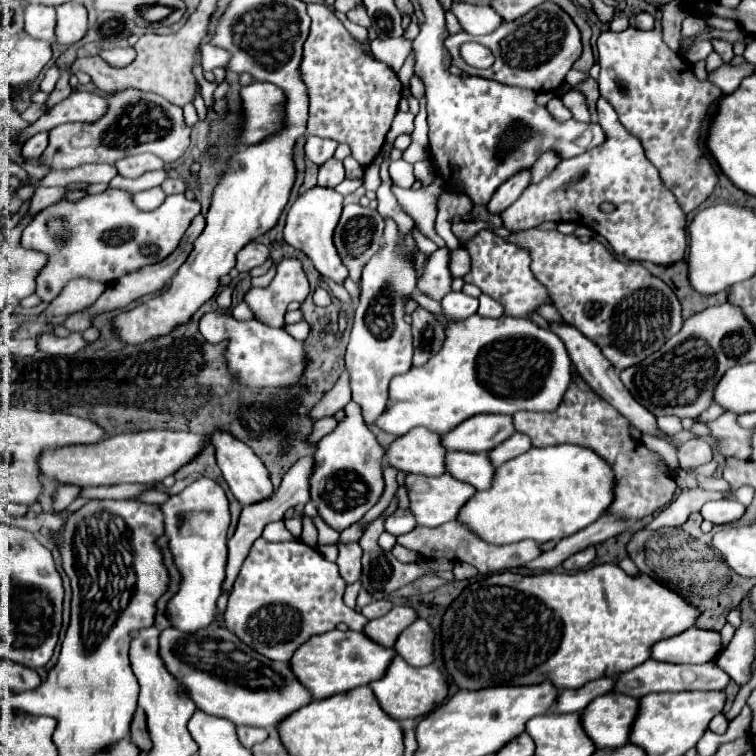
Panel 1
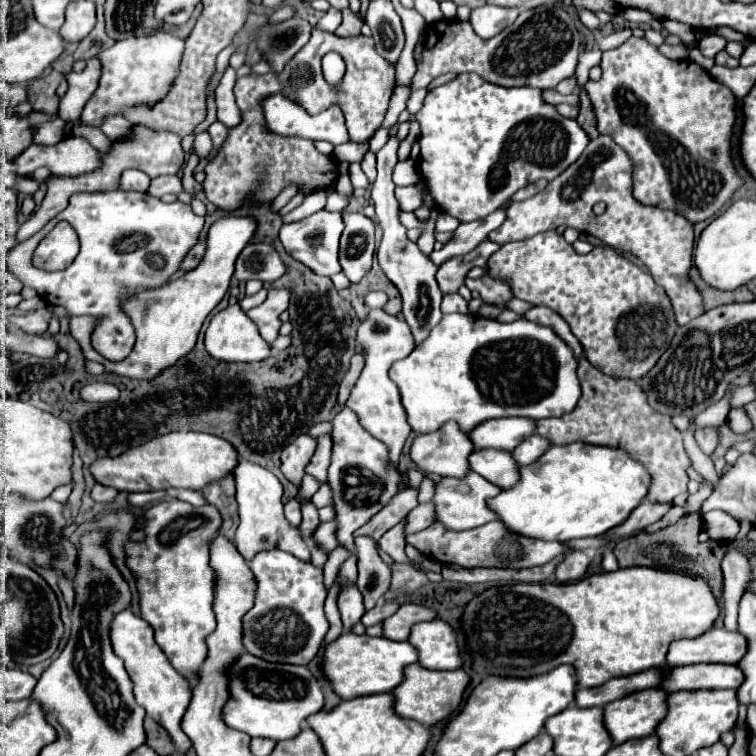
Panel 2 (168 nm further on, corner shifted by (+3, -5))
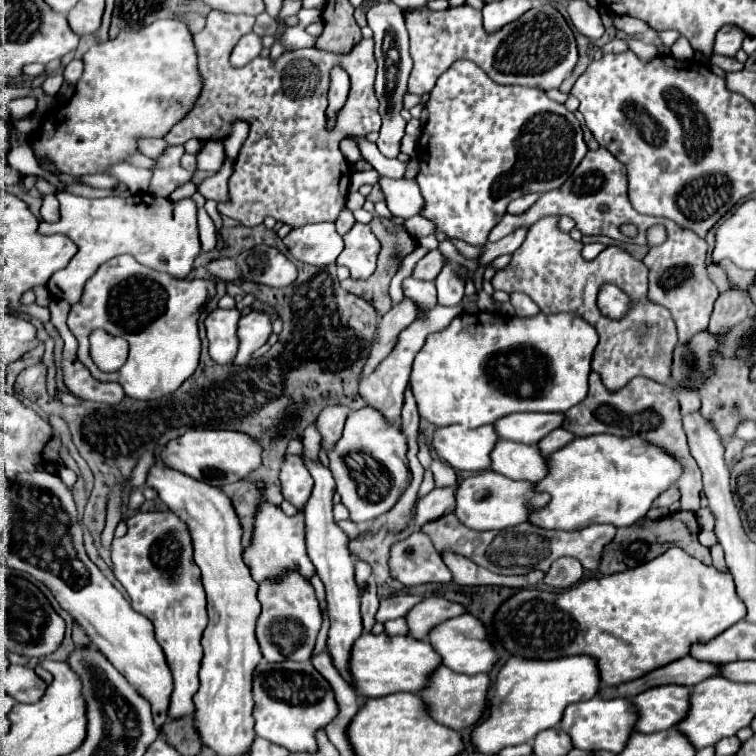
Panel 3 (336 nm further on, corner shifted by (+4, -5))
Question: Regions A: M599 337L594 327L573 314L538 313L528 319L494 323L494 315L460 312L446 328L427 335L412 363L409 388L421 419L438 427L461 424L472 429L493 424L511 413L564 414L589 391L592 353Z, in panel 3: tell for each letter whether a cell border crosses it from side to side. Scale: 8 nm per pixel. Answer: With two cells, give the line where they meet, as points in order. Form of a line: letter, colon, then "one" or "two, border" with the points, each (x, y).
A: one

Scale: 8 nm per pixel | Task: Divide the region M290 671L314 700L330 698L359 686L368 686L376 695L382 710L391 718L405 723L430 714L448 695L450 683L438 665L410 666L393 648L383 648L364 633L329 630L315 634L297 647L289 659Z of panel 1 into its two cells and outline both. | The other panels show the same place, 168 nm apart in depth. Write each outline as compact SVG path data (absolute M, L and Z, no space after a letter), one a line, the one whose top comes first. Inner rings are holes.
M350 629L347 632L329 630L323 634L315 634L307 642L297 647L289 659L290 671L300 685L308 690L314 700L330 698L334 694L347 692L359 686L366 686L370 682L379 680L394 658L393 648L383 648L372 642L364 633Z
M394 655L384 672L384 676L379 680L370 682L367 686L372 689L382 710L388 716L405 723L406 718L409 718L408 721L412 721L420 718L420 716L426 716L430 714L430 711L435 710L438 705L441 705L447 698L449 685L447 677L438 665L414 667L404 662L400 655Z

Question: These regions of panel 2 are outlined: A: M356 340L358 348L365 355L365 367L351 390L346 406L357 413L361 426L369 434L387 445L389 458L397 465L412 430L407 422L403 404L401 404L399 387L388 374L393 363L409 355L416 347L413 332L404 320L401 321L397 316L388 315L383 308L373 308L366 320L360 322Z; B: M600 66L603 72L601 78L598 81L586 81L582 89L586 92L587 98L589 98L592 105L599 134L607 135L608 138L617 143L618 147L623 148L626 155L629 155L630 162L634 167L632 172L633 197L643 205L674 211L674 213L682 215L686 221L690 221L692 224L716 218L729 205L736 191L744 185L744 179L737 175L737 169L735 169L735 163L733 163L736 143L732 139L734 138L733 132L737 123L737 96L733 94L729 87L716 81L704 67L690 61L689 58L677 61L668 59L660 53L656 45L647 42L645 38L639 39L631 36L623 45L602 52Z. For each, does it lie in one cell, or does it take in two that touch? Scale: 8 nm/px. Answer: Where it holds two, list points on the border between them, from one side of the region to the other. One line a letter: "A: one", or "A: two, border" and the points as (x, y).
A: one
B: one

